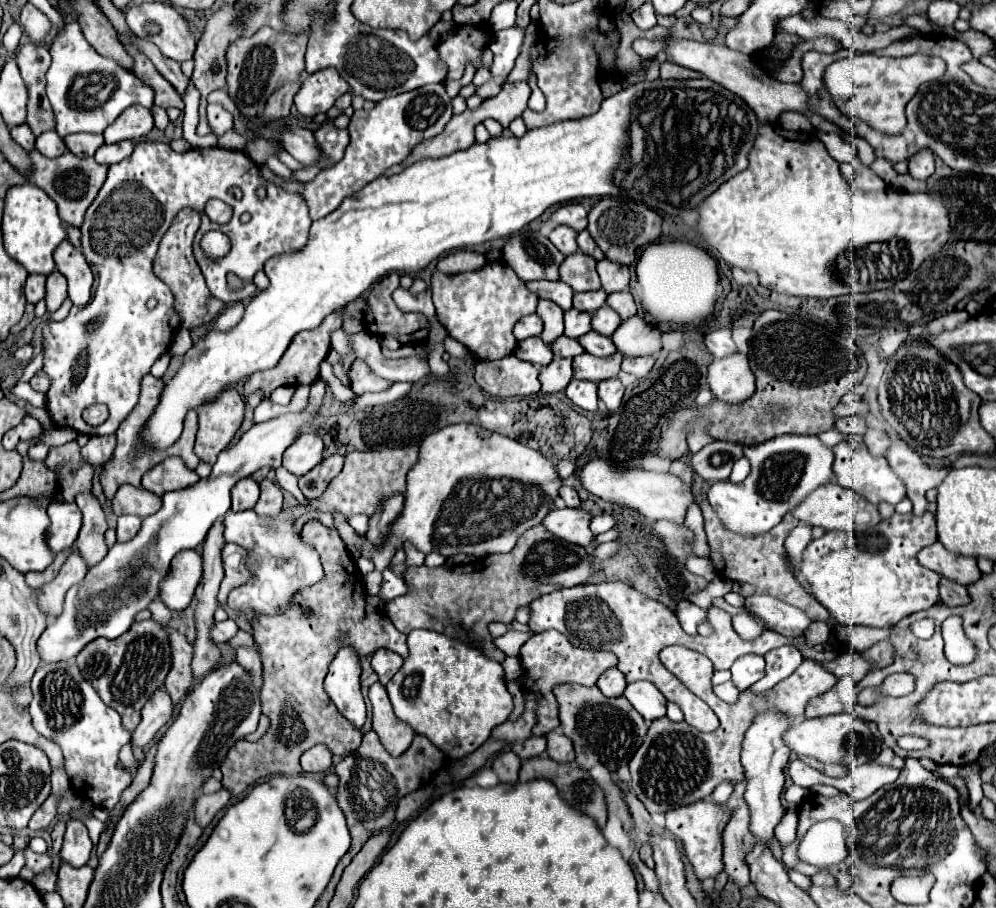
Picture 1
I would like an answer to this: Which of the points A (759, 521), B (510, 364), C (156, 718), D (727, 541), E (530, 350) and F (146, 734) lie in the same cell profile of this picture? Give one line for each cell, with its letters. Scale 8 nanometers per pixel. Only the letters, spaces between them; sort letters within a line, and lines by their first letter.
A
B
C F
D
E

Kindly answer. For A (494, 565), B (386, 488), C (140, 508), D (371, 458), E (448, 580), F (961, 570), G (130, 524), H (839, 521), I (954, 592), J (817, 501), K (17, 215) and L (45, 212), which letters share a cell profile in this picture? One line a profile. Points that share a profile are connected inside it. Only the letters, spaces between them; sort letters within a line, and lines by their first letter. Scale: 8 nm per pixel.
A E
B D
C
F
G
H J
I
K L

